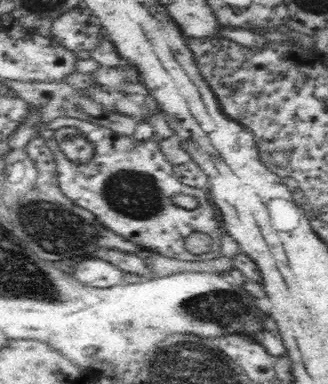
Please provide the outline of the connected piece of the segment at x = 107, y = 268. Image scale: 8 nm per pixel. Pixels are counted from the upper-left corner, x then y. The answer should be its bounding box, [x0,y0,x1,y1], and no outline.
[74,258,122,288]

